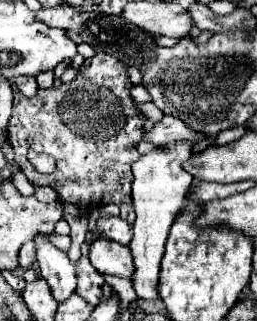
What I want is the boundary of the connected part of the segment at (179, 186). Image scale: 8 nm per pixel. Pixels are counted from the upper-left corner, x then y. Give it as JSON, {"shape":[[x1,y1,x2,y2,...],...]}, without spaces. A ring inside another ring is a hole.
{"shape":[[168,143,164,147,156,147,132,165,134,183,132,183,132,199,136,209,134,221,134,239,128,245,134,257,134,289,140,299,158,299,158,273,160,273,160,259,164,255,164,243,168,239,170,225,182,211,186,203,186,193,192,183,192,175,182,169,182,163,192,155,194,143]]}

